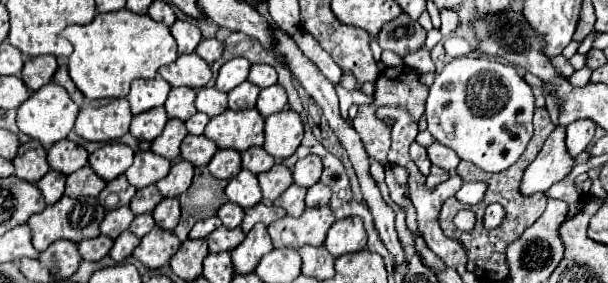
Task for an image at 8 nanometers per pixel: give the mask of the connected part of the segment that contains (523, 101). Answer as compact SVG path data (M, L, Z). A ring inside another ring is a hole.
M484 57L452 59L436 75L426 99L426 119L432 137L454 149L460 159L472 161L488 173L500 173L520 159L534 131L532 115L532 87L512 65Z

